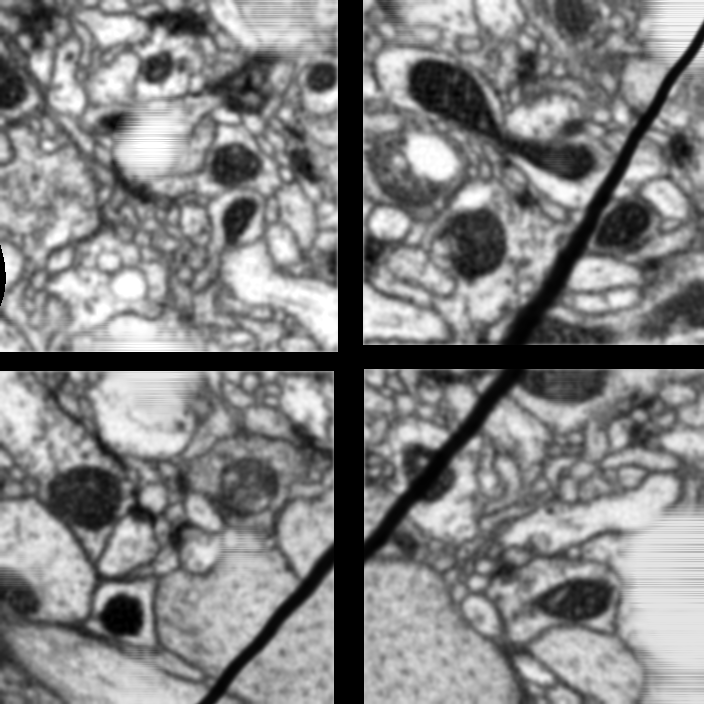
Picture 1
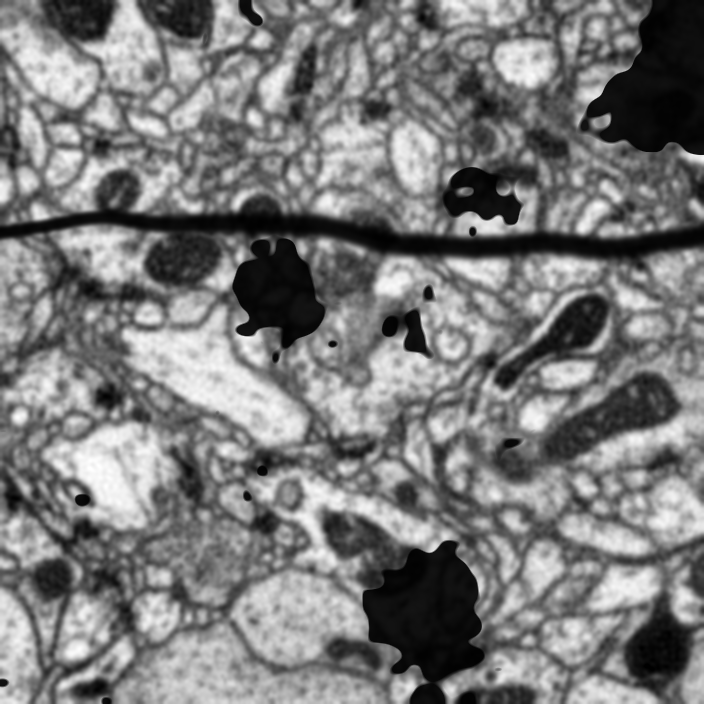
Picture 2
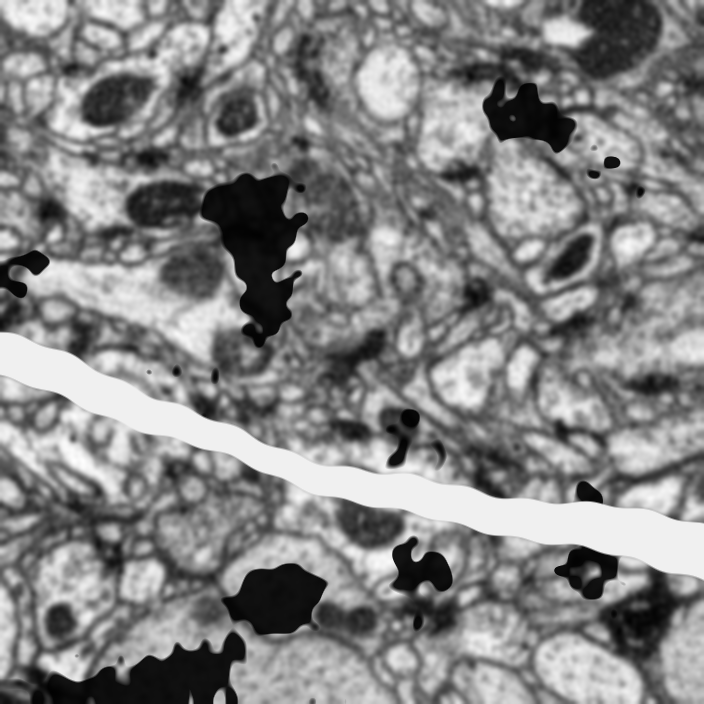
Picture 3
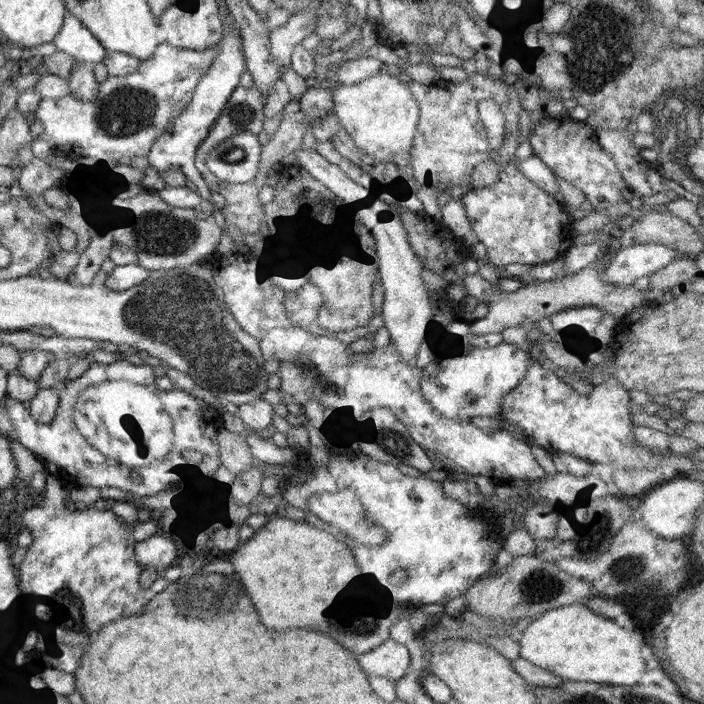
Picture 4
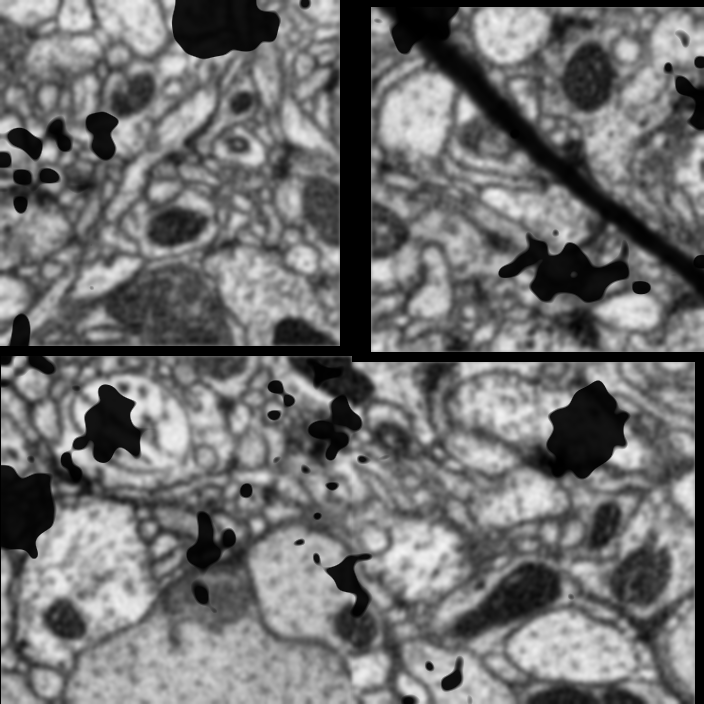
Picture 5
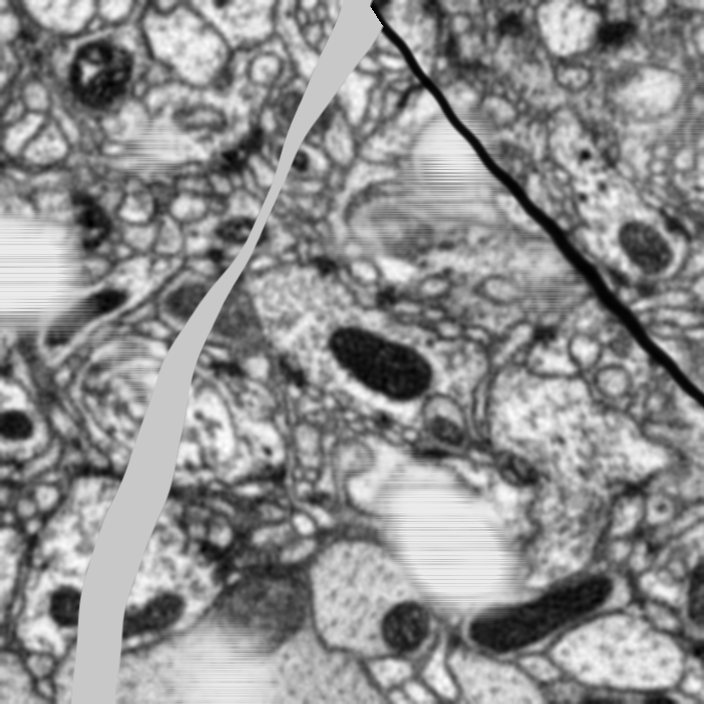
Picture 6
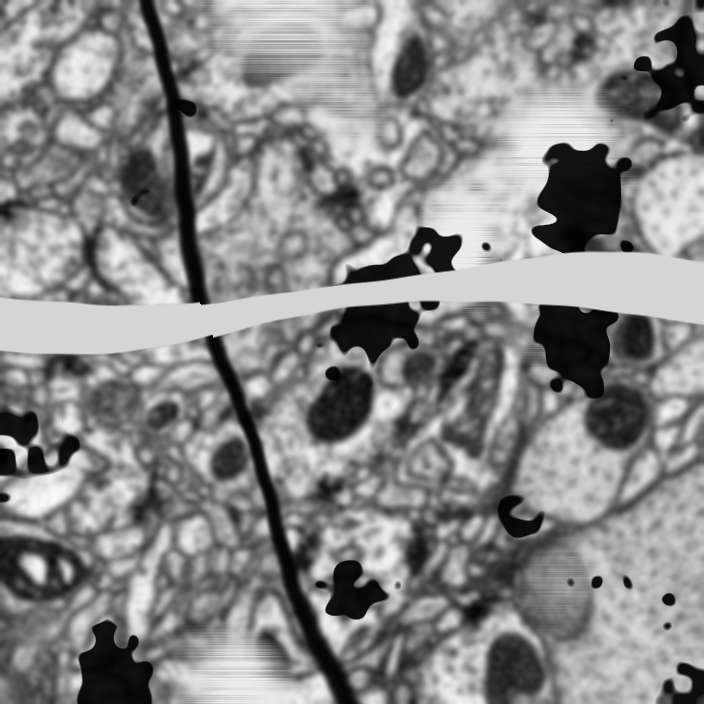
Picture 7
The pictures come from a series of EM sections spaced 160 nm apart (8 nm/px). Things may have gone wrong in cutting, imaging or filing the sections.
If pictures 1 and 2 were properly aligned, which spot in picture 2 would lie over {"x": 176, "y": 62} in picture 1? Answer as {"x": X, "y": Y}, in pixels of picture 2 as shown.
{"x": 124, "y": 195}

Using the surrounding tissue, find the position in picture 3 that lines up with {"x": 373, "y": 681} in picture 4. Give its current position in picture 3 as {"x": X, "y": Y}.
{"x": 372, "y": 685}

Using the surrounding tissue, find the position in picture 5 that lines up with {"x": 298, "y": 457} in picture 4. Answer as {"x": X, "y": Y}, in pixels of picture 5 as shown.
{"x": 305, "y": 454}

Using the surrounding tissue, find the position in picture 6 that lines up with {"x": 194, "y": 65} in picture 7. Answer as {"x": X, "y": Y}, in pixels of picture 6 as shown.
{"x": 608, "y": 171}

